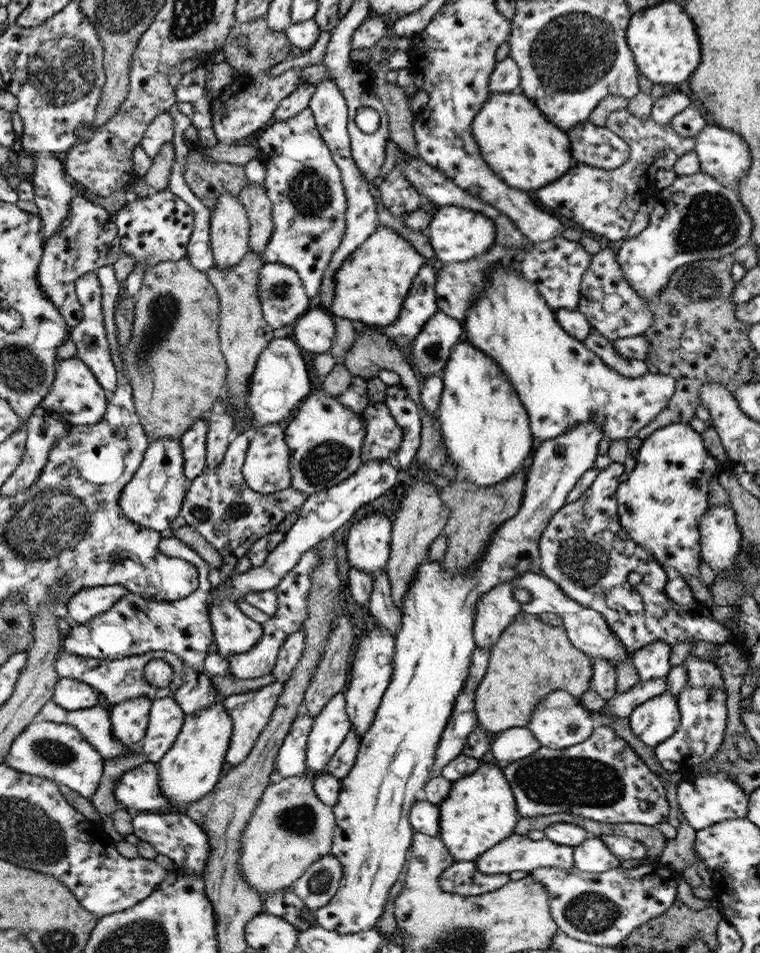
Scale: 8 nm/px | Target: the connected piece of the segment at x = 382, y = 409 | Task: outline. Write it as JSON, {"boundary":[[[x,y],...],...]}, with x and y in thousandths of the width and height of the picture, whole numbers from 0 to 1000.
{"boundary":[[[487,422],[474,434],[482,447],[475,487],[499,483],[517,484],[529,465],[529,449],[521,445],[507,422]]]}

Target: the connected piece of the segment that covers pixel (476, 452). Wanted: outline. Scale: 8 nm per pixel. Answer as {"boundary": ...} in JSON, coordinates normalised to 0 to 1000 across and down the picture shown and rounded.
{"boundary":[[[616,357],[604,359],[597,362],[589,381],[579,393],[583,409],[575,440],[579,442],[582,466],[588,471],[591,484],[601,491],[611,491],[613,503],[630,511],[647,510],[691,492],[689,485],[700,474],[703,466],[696,438],[674,403],[668,401],[666,392],[661,392],[661,386],[650,380],[650,377]]]}

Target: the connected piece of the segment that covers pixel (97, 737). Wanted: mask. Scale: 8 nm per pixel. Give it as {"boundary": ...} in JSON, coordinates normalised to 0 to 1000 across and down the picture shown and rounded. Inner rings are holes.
{"boundary":[[[66,735],[55,743],[54,748],[61,757],[101,763],[111,773],[122,780],[124,785],[134,791],[137,796],[187,789],[184,779],[172,781],[172,783],[162,783],[154,774],[149,773],[147,752],[136,738],[105,745],[87,745],[86,742]]]}

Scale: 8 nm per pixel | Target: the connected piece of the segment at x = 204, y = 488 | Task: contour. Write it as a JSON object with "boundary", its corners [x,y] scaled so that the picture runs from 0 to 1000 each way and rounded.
{"boundary":[[[325,455],[308,456],[292,485],[282,491],[270,490],[270,497],[250,507],[239,527],[237,540],[245,551],[258,555],[291,581],[293,591],[288,598],[295,611],[307,607],[313,588],[328,579],[333,569],[353,559],[378,559],[408,520],[383,510],[350,518],[330,512],[321,498],[329,462]]]}

